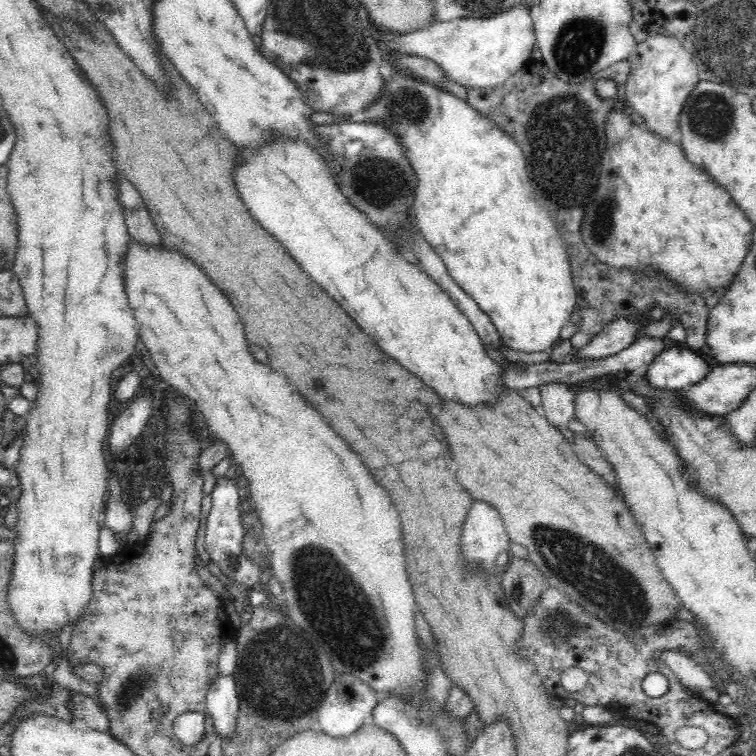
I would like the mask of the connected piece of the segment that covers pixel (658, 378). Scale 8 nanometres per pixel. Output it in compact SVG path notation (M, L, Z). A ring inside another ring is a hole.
M664 349L646 369L646 382L655 390L688 390L710 372L711 365L697 350Z

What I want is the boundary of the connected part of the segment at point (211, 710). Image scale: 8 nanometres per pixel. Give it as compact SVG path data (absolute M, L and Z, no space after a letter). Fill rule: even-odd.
M219 675L205 696L206 708L203 713L213 719L213 729L222 741L230 738L236 730L240 701L236 696L235 686L233 675Z

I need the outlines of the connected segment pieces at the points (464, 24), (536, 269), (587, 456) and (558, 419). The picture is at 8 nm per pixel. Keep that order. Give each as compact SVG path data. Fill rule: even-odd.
M512 6L496 16L451 19L434 22L411 33L386 32L378 44L383 52L402 50L404 55L420 56L434 61L448 80L470 88L500 88L516 71L520 71L531 59L536 44L533 33L535 11L529 6Z
M400 73L390 74L384 82L382 93L368 106L364 108L362 121L382 122L388 129L394 131L394 135L398 137L398 141L402 143L404 155L408 159L408 163L414 169L414 175L418 179L416 184L415 202L412 206L414 210L417 226L421 230L423 237L428 241L428 244L440 256L447 268L448 274L456 284L468 293L480 307L482 312L485 312L496 328L501 343L510 350L518 350L518 352L546 352L548 348L556 347L562 340L560 338L560 330L568 324L568 318L576 307L576 289L573 283L572 271L567 253L567 248L564 244L564 239L558 232L556 224L548 218L546 208L540 204L536 192L532 190L532 184L526 176L526 162L522 156L522 150L514 144L512 138L508 138L503 130L497 127L487 116L482 116L475 108L466 103L463 99L457 97L452 92L443 91L442 86L438 84L428 83L424 80L414 77L412 74Z
M576 434L573 451L584 465L587 465L596 475L600 476L602 481L606 482L606 485L617 493L619 484L617 484L613 467L605 462L602 451L593 440L582 434Z
M550 382L550 384L540 384L538 388L542 398L541 413L558 431L568 428L568 423L575 420L576 415L572 387Z

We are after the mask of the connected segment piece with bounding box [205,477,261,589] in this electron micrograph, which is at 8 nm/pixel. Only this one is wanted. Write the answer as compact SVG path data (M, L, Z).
M218 478L218 482L212 488L212 507L206 518L205 551L211 558L212 567L226 583L226 580L236 580L242 588L250 589L257 586L261 571L259 566L245 558L242 552L245 528L242 526L240 507L238 507L240 502L240 496L238 495L240 484L238 481L238 478Z

